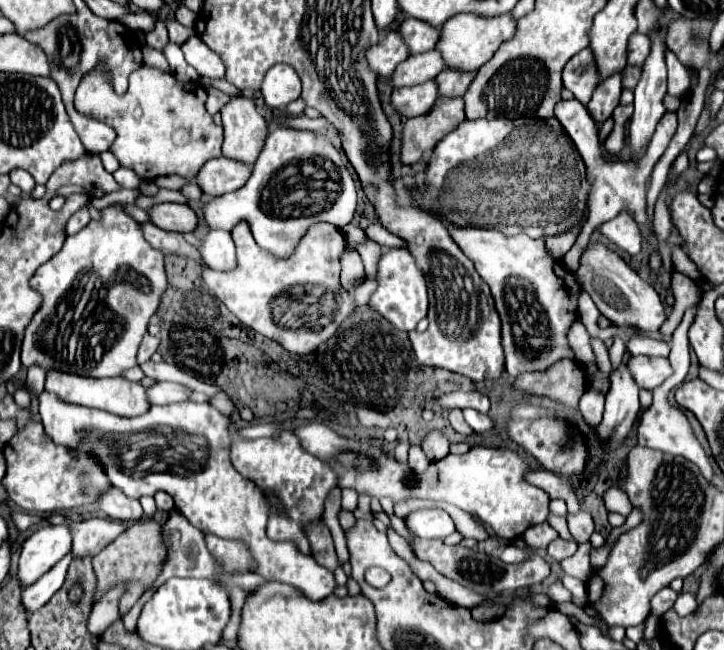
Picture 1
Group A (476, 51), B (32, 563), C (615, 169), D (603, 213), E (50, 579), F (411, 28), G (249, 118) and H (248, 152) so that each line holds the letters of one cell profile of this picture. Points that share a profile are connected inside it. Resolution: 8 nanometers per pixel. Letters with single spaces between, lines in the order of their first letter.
A
B
C D
E
F
G H

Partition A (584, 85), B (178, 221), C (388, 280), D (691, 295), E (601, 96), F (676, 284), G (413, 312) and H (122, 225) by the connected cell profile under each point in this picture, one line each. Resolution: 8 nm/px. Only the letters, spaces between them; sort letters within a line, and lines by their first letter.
A
B
C G
D F
E
H

